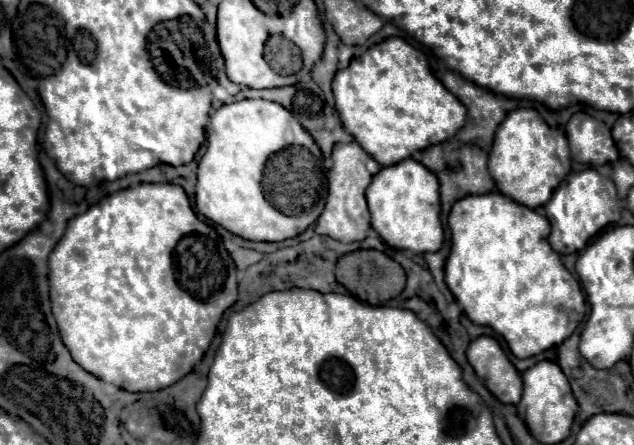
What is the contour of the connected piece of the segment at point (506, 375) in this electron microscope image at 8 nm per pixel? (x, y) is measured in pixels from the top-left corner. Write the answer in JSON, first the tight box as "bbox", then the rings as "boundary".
{"bbox":[468,337,522,403],"boundary":[[[476,337],[468,351],[468,361],[488,391],[502,403],[518,403],[522,395],[522,375],[510,363],[504,349],[494,337]]]}

